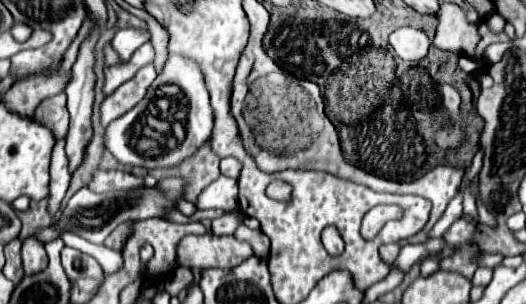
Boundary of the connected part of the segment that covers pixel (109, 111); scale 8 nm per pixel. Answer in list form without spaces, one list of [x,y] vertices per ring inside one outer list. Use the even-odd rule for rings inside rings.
[[[146,64],[144,68],[140,68],[132,80],[124,82],[114,94],[110,94],[102,102],[102,106],[100,106],[100,124],[106,128],[112,120],[120,118],[132,106],[136,106],[136,102],[140,102],[140,98],[144,98],[144,90],[148,90],[148,86],[152,84],[154,78],[156,78],[154,64]]]

